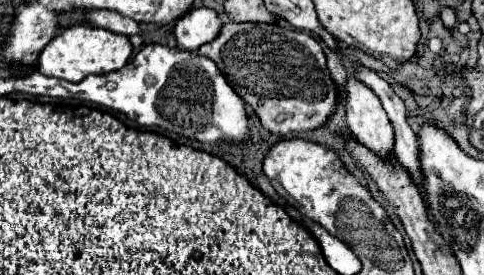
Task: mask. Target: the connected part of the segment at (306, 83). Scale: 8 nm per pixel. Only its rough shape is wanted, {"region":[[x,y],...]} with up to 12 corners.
{"region":[[223,23],[199,53],[277,135],[321,127],[335,85],[321,45]]}

